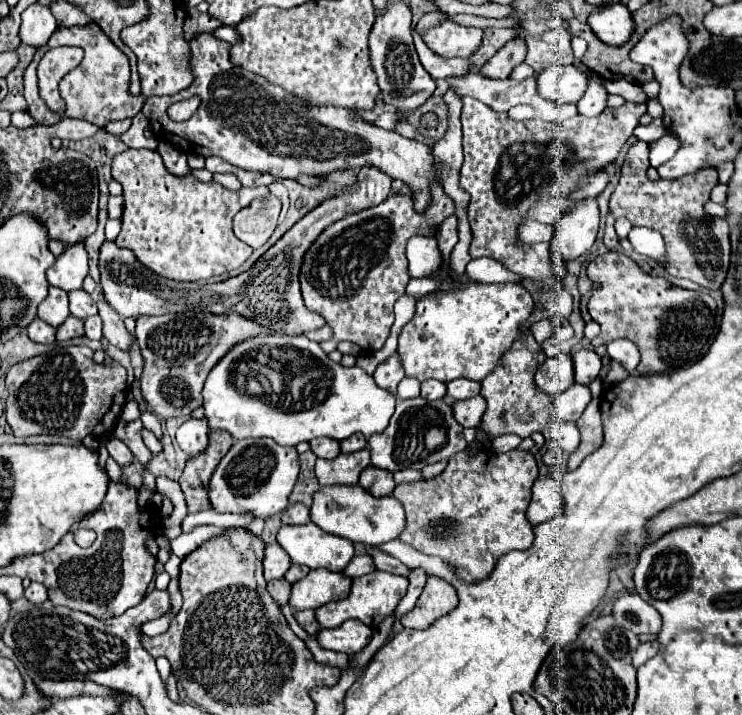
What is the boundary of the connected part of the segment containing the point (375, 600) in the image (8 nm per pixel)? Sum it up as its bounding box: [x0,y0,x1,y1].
[315,570,409,628]

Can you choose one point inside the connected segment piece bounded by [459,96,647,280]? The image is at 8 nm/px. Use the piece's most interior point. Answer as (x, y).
(509, 165)

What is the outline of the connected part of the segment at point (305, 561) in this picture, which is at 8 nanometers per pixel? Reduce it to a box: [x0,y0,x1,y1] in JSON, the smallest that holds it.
[277,522,355,572]

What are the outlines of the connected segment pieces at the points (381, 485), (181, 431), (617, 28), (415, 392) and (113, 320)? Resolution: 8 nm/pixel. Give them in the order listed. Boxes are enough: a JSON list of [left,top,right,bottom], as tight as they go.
[[359,466,395,496],[177,418,207,456],[587,2,633,46],[397,378,419,398],[97,294,131,350]]

